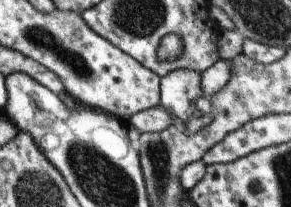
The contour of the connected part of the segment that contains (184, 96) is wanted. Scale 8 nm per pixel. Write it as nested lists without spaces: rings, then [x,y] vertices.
[[[176,70],[161,77],[161,99],[163,109],[184,122],[193,112],[194,102],[204,96],[201,89],[201,73],[191,70]]]

